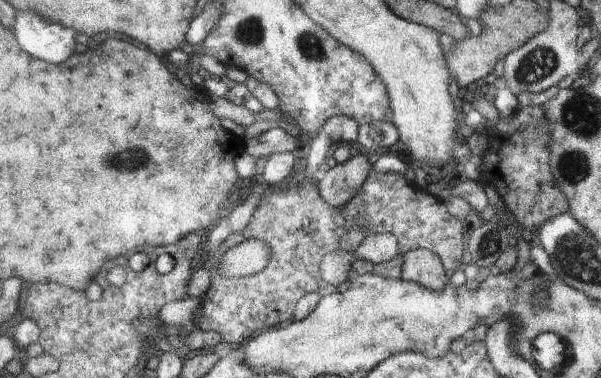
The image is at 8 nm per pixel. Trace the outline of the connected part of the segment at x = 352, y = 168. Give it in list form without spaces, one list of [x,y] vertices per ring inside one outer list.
[[[362,154],[351,156],[333,168],[324,168],[318,182],[322,200],[339,207],[359,194],[372,163]]]

